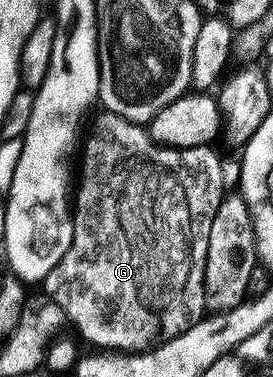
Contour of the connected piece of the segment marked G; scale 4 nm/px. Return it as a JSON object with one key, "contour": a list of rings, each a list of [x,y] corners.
{"contour":[[[104,110],[103,115],[99,115],[95,120],[92,118],[91,123],[91,136],[84,138],[81,143],[81,159],[83,155],[83,168],[78,168],[77,171],[77,186],[73,191],[73,214],[71,220],[73,221],[73,241],[69,245],[69,249],[65,253],[65,257],[61,257],[61,261],[57,261],[57,265],[53,265],[53,269],[45,276],[41,284],[42,294],[47,298],[53,300],[57,306],[63,310],[66,322],[68,324],[75,323],[75,327],[79,330],[78,338],[82,340],[84,344],[87,343],[100,343],[100,348],[112,349],[117,353],[138,353],[140,351],[146,351],[152,345],[158,345],[166,340],[177,337],[181,333],[185,333],[185,329],[189,329],[200,319],[204,318],[207,311],[207,302],[205,301],[205,261],[207,260],[207,254],[209,253],[209,225],[213,225],[213,217],[217,213],[217,209],[221,205],[225,194],[225,188],[223,188],[223,163],[219,160],[219,155],[210,146],[205,147],[160,147],[158,143],[154,143],[149,134],[146,126],[138,123],[130,123],[128,119],[123,119],[120,115],[114,115],[112,111]]]}

